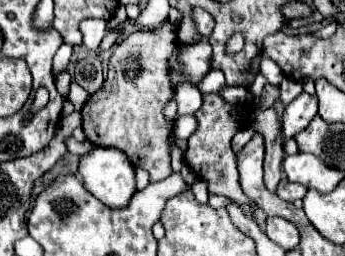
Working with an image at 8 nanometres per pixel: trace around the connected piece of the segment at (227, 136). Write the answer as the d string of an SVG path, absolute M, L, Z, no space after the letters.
M209 93L209 95L203 95L203 107L195 113L197 117L197 131L189 137L189 149L185 153L185 163L189 163L189 167L207 181L207 189L209 189L209 195L225 195L229 199L235 199L239 201L241 205L249 207L251 213L253 213L253 219L257 221L257 225L265 225L265 211L261 209L255 209L253 207L253 201L249 201L249 197L241 191L241 183L239 183L239 171L237 171L237 163L235 163L235 153L231 151L231 137L237 133L237 129L241 127L239 121L241 117L235 113L237 107L231 107L227 105L219 93Z

